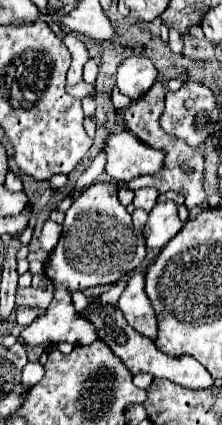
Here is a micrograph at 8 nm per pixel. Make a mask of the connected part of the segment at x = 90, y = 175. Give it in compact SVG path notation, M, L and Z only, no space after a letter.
M101 151L101 153L91 161L91 165L85 169L85 173L77 179L75 187L77 187L77 189L81 189L81 187L91 185L91 183L93 183L93 181L103 173L103 167L105 167L105 153Z

